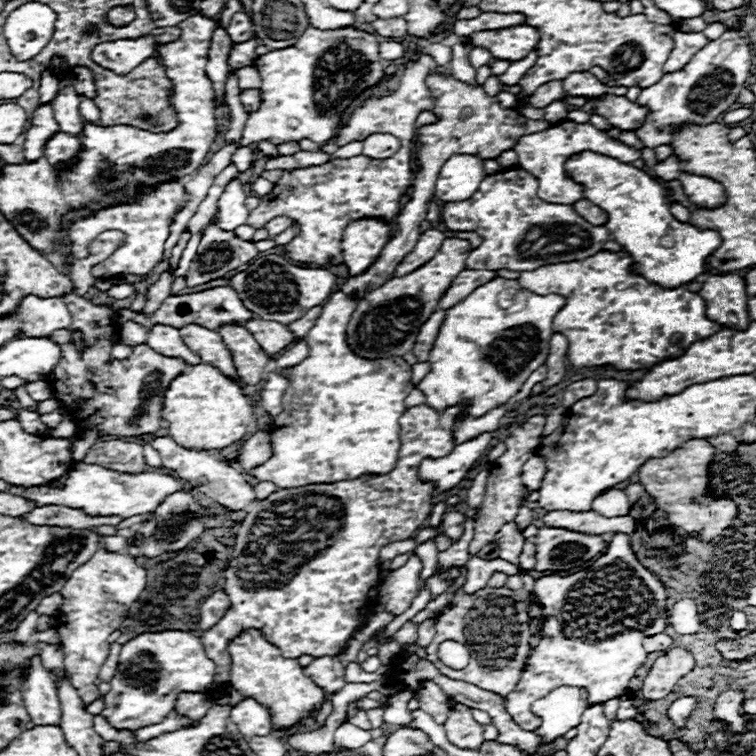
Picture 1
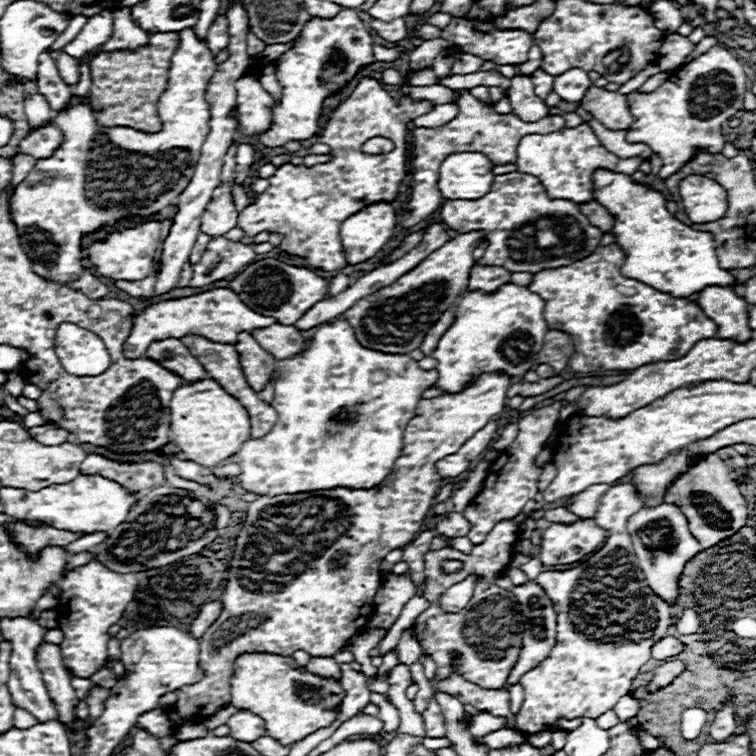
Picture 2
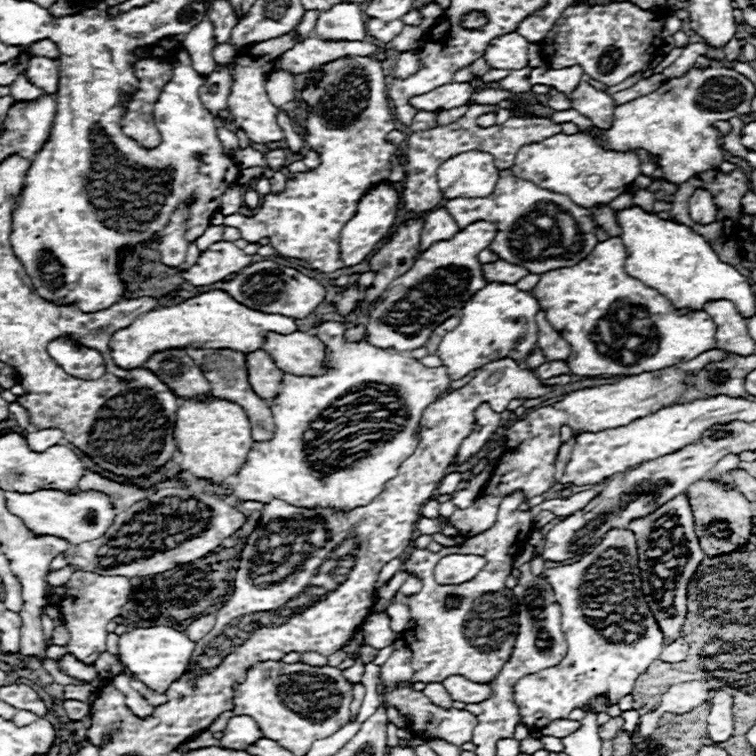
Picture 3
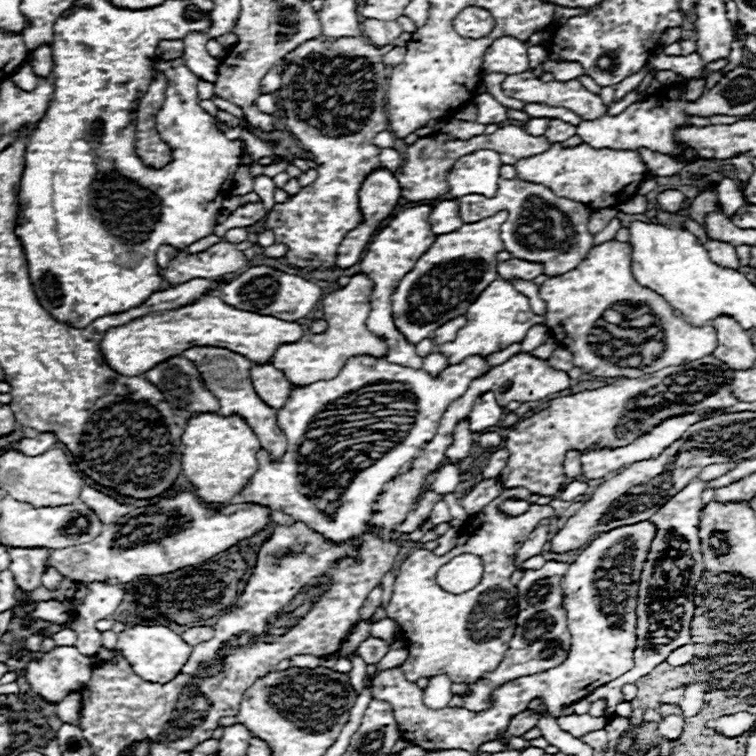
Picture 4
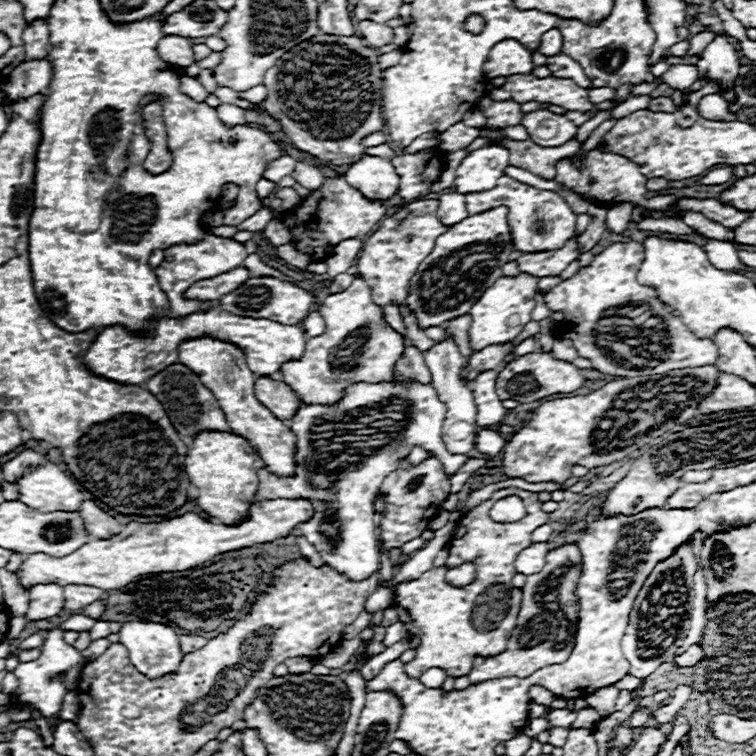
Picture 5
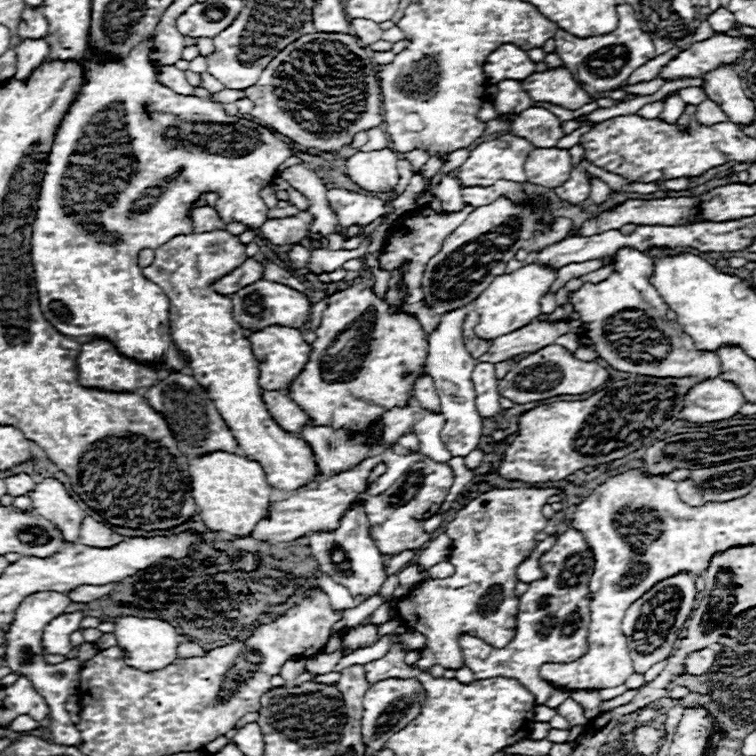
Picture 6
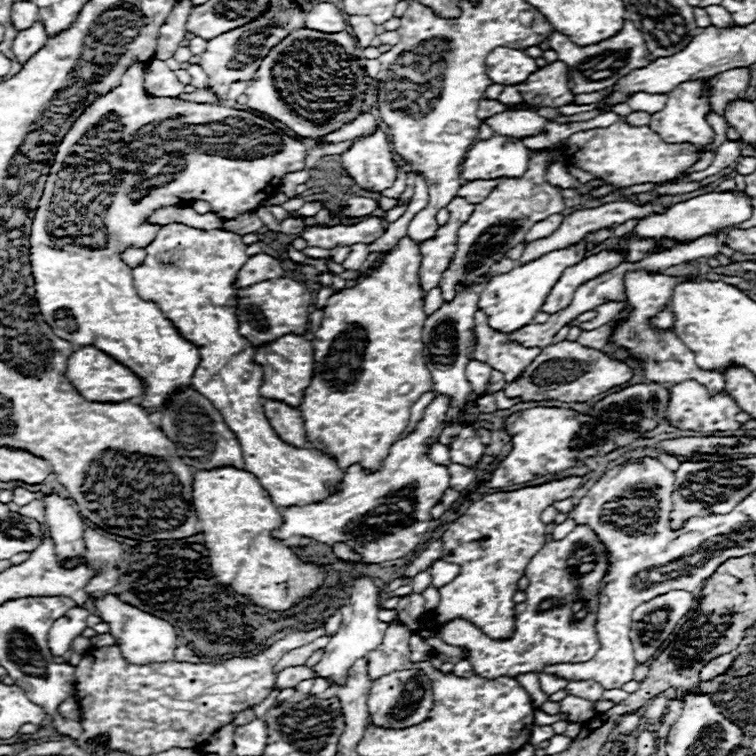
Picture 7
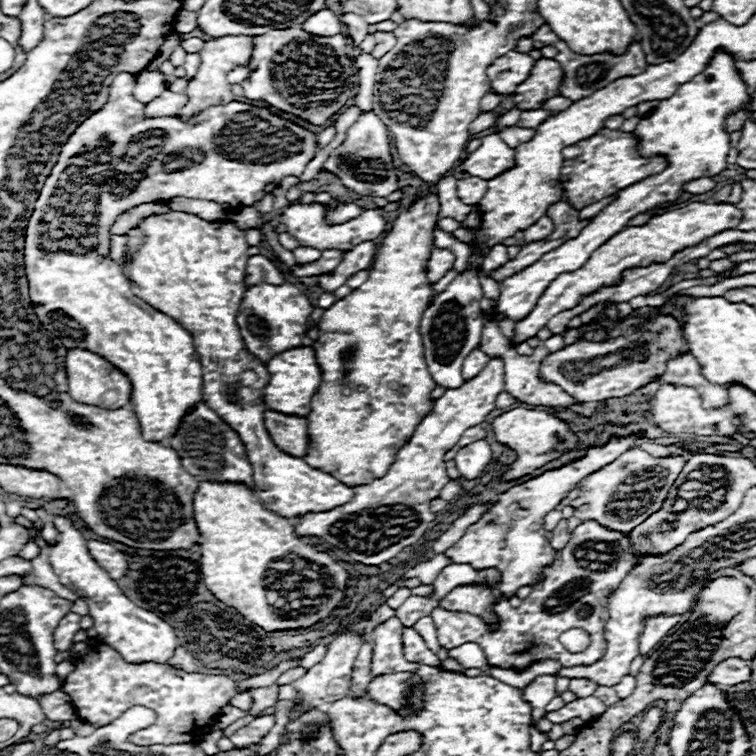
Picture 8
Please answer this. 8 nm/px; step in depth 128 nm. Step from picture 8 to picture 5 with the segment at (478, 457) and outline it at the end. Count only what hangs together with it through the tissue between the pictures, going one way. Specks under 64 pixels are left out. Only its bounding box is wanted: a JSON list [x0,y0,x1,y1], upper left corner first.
[424,338,476,454]

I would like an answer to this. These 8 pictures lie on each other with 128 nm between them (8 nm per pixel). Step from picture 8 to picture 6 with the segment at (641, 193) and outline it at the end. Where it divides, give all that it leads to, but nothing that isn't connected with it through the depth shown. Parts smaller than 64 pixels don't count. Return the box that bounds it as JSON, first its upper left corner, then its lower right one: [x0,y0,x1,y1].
[472,96,686,338]

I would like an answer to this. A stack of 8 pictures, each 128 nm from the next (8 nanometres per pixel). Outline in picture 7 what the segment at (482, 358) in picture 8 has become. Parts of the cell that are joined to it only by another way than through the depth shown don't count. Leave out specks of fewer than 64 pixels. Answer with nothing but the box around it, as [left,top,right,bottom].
[466,360,492,394]

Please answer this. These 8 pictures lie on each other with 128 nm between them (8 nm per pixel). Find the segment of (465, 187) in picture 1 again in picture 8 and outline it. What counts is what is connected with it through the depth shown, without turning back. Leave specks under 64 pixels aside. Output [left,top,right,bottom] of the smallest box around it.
[462,134,514,180]

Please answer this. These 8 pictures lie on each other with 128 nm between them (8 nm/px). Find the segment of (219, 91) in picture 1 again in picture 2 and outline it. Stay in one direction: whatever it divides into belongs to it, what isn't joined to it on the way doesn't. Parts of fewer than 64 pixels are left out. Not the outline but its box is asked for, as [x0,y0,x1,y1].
[208,14,228,54]

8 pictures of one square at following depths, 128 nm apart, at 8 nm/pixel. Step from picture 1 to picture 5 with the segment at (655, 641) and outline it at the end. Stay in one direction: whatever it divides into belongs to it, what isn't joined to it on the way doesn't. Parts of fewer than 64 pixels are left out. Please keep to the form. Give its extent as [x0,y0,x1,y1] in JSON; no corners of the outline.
[672,646,704,668]

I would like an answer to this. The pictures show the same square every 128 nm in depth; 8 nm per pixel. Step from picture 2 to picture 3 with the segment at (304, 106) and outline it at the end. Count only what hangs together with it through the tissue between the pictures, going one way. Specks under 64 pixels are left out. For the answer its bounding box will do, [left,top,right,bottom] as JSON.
[314,2,366,42]

